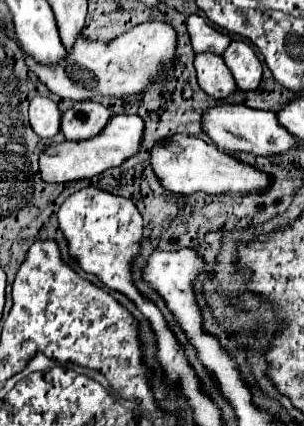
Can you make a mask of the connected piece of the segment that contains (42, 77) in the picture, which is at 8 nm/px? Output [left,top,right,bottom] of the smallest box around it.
[25,21,175,101]

